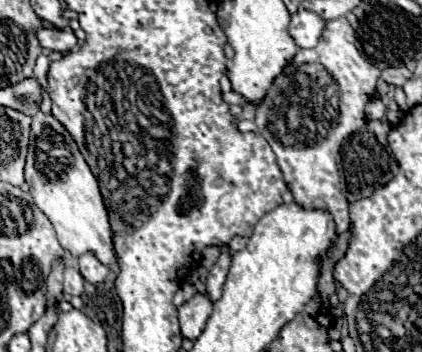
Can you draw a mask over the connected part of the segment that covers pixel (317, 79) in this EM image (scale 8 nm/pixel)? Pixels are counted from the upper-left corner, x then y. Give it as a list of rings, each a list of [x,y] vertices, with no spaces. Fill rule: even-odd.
[[[345,18],[329,20],[321,42],[313,50],[299,50],[295,54],[295,58],[283,68],[281,76],[275,78],[275,82],[271,84],[271,88],[267,90],[255,114],[255,124],[259,128],[259,134],[269,142],[271,150],[275,152],[277,164],[283,172],[285,184],[291,190],[295,202],[303,206],[305,210],[321,208],[321,210],[331,212],[337,234],[343,234],[349,228],[347,200],[339,184],[339,166],[337,166],[339,148],[341,148],[341,142],[349,134],[365,126],[363,108],[373,98],[375,84],[381,74],[379,68],[375,68],[370,60],[359,51],[357,43],[356,32],[353,32],[353,28],[349,26]]]

